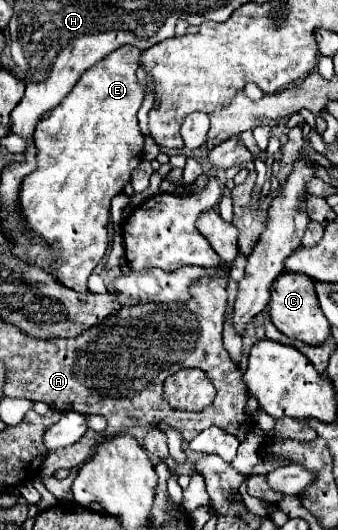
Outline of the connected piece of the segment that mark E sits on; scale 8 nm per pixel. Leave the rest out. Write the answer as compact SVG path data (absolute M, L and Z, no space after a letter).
M126 45L84 71L68 97L64 97L64 101L52 109L52 115L40 121L34 131L38 149L36 171L24 177L20 187L20 211L28 223L28 229L52 247L52 273L56 281L78 293L88 293L86 281L108 249L106 227L110 220L110 199L124 189L124 185L130 181L132 169L136 169L142 161L140 153L144 147L144 137L136 117L144 99L144 89L136 79L140 53L140 49Z

